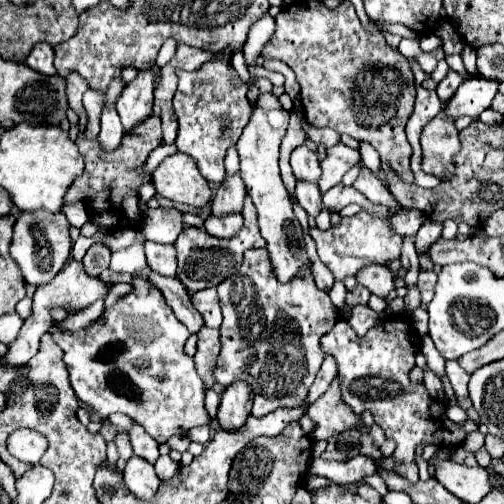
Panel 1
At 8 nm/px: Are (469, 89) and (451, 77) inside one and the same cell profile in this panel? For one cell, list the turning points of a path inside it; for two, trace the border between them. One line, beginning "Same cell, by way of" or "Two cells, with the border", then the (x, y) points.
Two cells, with the border (443, 105), (446, 105), (456, 95), (456, 92), (458, 91), (460, 84), (464, 82), (464, 80)

